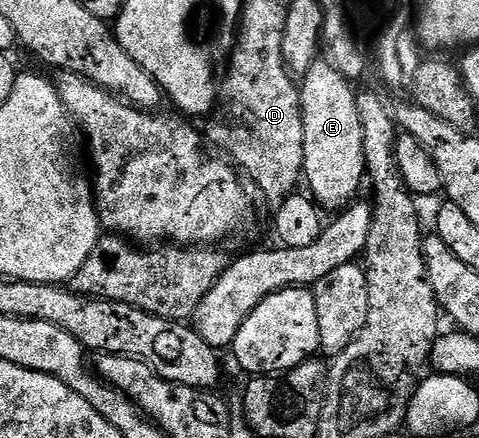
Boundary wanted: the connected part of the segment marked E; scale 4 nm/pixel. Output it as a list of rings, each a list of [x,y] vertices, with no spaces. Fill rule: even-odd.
[[[318,58],[310,70],[303,75],[301,89],[301,108],[303,110],[303,156],[305,183],[311,195],[323,209],[334,210],[346,208],[361,184],[363,186],[367,168],[365,166],[364,135],[362,134],[361,119],[358,115],[357,91],[353,83],[337,70],[327,59]]]

